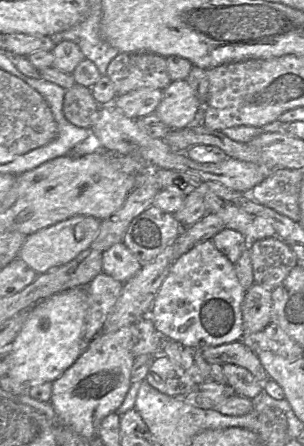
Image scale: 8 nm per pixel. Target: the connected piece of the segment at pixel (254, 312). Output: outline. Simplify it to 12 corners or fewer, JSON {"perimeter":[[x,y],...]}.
{"perimeter":[[253,284],[241,305],[243,336],[272,318],[272,290]]}

